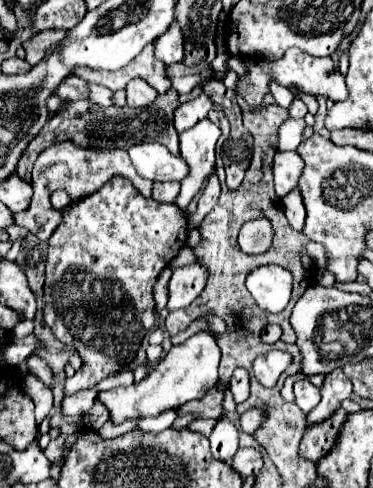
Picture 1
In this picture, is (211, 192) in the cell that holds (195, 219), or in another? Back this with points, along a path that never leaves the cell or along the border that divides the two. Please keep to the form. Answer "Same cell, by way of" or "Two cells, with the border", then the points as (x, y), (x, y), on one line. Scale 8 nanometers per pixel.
Same cell, by way of (209, 205)

